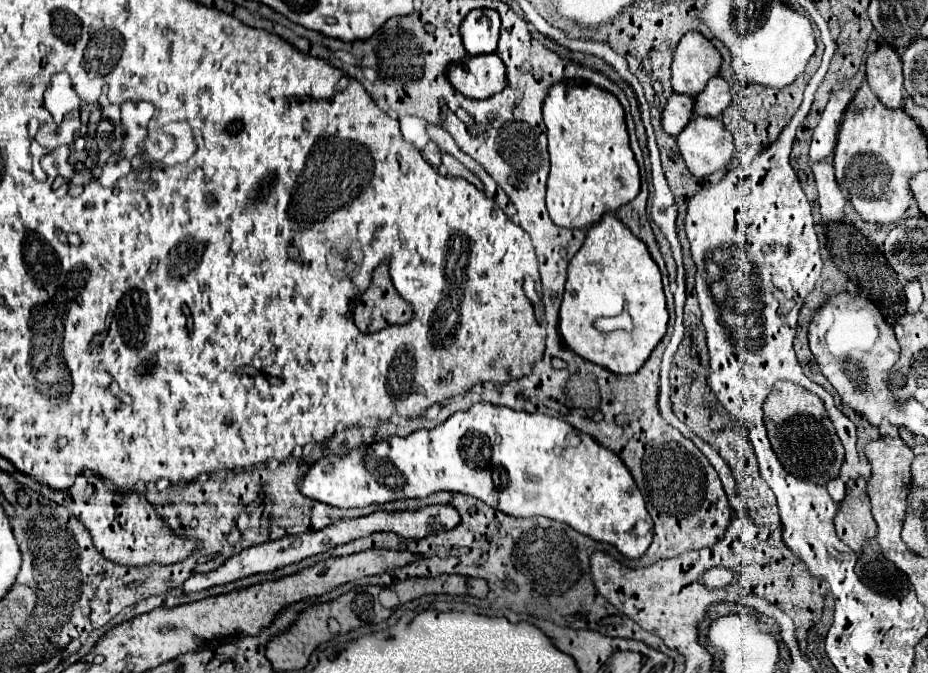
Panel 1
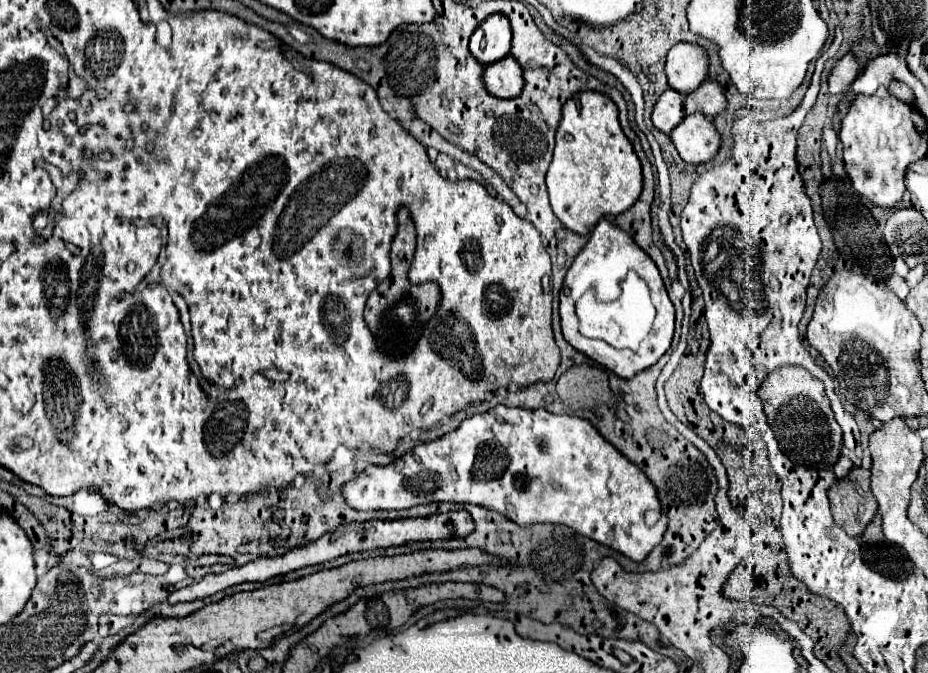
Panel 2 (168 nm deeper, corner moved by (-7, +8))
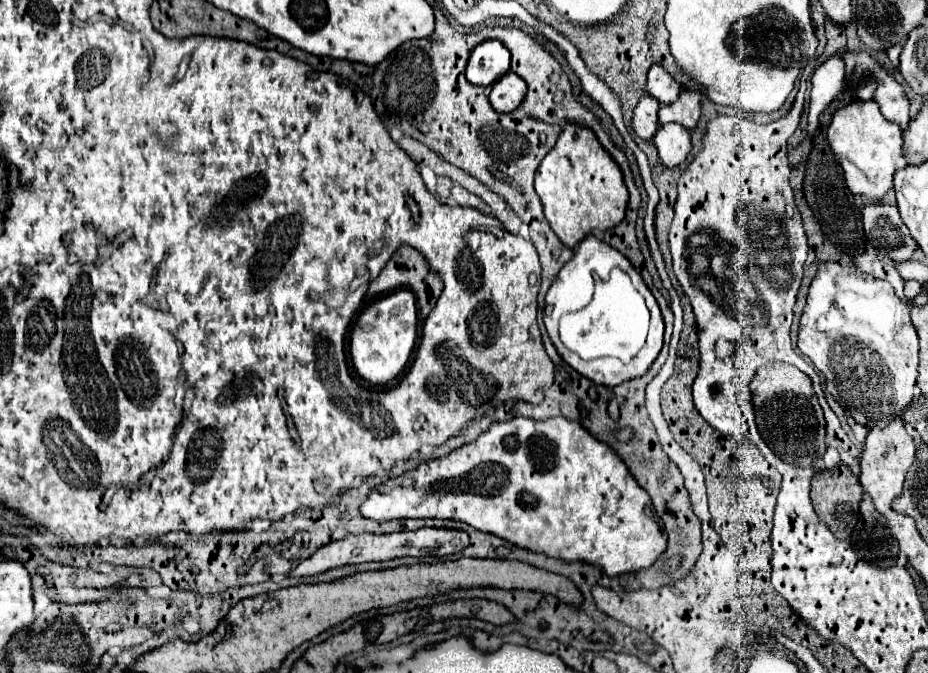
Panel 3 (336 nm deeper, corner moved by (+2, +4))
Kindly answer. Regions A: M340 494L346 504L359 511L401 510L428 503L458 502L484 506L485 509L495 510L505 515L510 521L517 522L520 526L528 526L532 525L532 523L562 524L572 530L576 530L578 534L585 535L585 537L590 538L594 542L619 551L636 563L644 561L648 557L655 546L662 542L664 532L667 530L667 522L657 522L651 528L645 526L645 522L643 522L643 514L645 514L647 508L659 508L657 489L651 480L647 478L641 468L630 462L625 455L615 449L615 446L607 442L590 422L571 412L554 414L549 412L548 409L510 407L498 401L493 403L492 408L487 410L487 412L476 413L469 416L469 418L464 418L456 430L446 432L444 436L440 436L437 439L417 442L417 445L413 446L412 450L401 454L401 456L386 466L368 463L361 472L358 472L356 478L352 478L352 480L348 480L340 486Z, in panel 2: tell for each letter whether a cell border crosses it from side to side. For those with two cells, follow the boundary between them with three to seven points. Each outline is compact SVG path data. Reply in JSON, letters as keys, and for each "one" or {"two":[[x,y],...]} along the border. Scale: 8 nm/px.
{"A":"one"}

